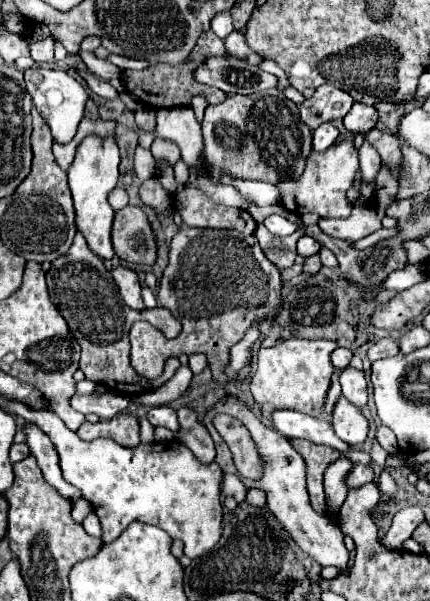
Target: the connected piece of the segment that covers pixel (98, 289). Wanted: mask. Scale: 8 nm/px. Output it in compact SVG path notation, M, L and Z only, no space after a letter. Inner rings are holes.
M81 232L75 234L75 240L69 248L67 254L59 256L53 260L51 270L47 272L47 284L49 284L49 294L51 300L57 304L57 308L63 312L73 336L81 344L81 370L85 372L87 380L101 382L105 388L113 392L121 392L123 396L133 396L141 394L145 390L157 390L163 386L175 370L181 366L177 358L169 358L165 362L163 374L149 384L143 376L139 376L131 362L129 362L129 328L137 320L145 320L153 324L157 330L163 332L165 338L175 338L181 332L181 322L173 318L173 314L165 308L153 308L153 310L131 310L125 306L125 302L119 296L119 290L111 278L111 272L103 266L103 260L89 250L85 238Z

